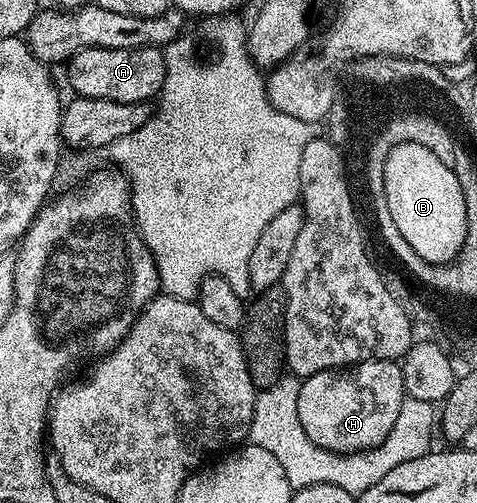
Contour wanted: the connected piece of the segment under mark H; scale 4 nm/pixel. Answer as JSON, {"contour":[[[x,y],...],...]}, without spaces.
{"contour":[[[364,360],[363,363],[347,368],[320,372],[304,377],[297,389],[297,417],[315,446],[332,452],[365,452],[377,448],[391,434],[395,418],[399,418],[399,406],[405,401],[405,383],[401,364],[396,360]]]}

